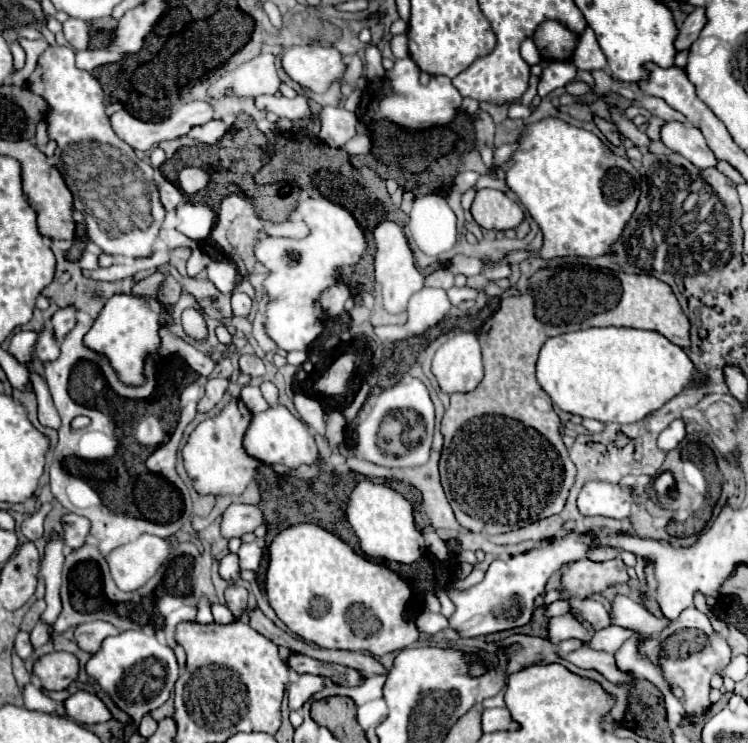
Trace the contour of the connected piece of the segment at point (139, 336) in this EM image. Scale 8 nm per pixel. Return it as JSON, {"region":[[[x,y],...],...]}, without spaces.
{"region":[[[114,294],[104,302],[92,328],[86,332],[84,346],[96,354],[104,354],[122,384],[142,386],[146,382],[144,374],[146,358],[160,350],[160,328],[162,328],[160,316],[170,312],[172,306],[164,306],[164,302],[150,296]]]}

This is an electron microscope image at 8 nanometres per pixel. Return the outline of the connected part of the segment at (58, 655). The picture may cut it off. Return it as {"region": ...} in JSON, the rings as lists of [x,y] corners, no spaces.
{"region":[[[48,652],[34,662],[32,674],[44,690],[64,690],[78,676],[78,660],[68,652]]]}

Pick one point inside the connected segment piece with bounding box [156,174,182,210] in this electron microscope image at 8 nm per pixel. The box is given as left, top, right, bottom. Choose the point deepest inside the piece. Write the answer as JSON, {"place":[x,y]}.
{"place":[170,195]}

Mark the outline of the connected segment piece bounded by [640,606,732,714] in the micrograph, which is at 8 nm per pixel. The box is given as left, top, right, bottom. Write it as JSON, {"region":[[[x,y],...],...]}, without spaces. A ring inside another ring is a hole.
{"region":[[[694,606],[686,608],[678,620],[670,622],[668,630],[652,636],[652,640],[648,640],[648,642],[644,640],[640,650],[642,650],[642,654],[646,654],[650,660],[656,662],[656,666],[662,670],[662,674],[670,686],[680,686],[684,690],[686,714],[704,714],[708,710],[710,680],[714,674],[720,672],[720,668],[728,666],[730,658],[732,658],[732,648],[726,642],[726,638],[720,636],[712,628],[708,616],[702,614],[700,610],[696,610]],[[666,634],[668,634],[668,638],[666,638]]]}

